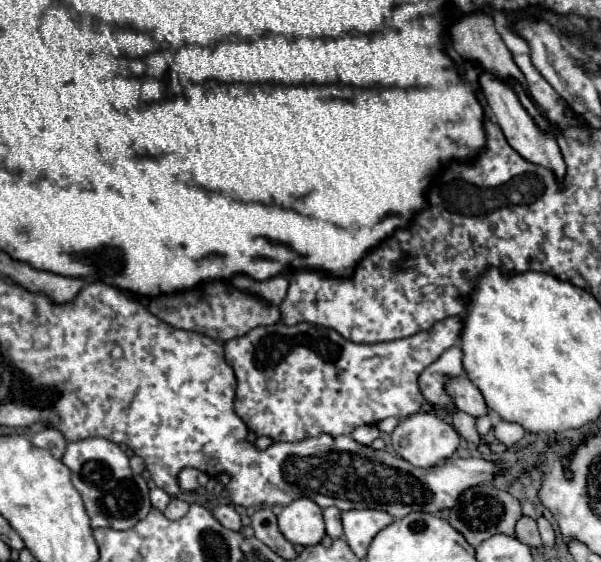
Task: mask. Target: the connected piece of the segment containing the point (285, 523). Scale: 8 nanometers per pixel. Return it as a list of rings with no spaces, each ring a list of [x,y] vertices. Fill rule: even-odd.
[[[296,499],[278,515],[280,533],[294,545],[318,545],[324,537],[322,509],[310,499]]]

